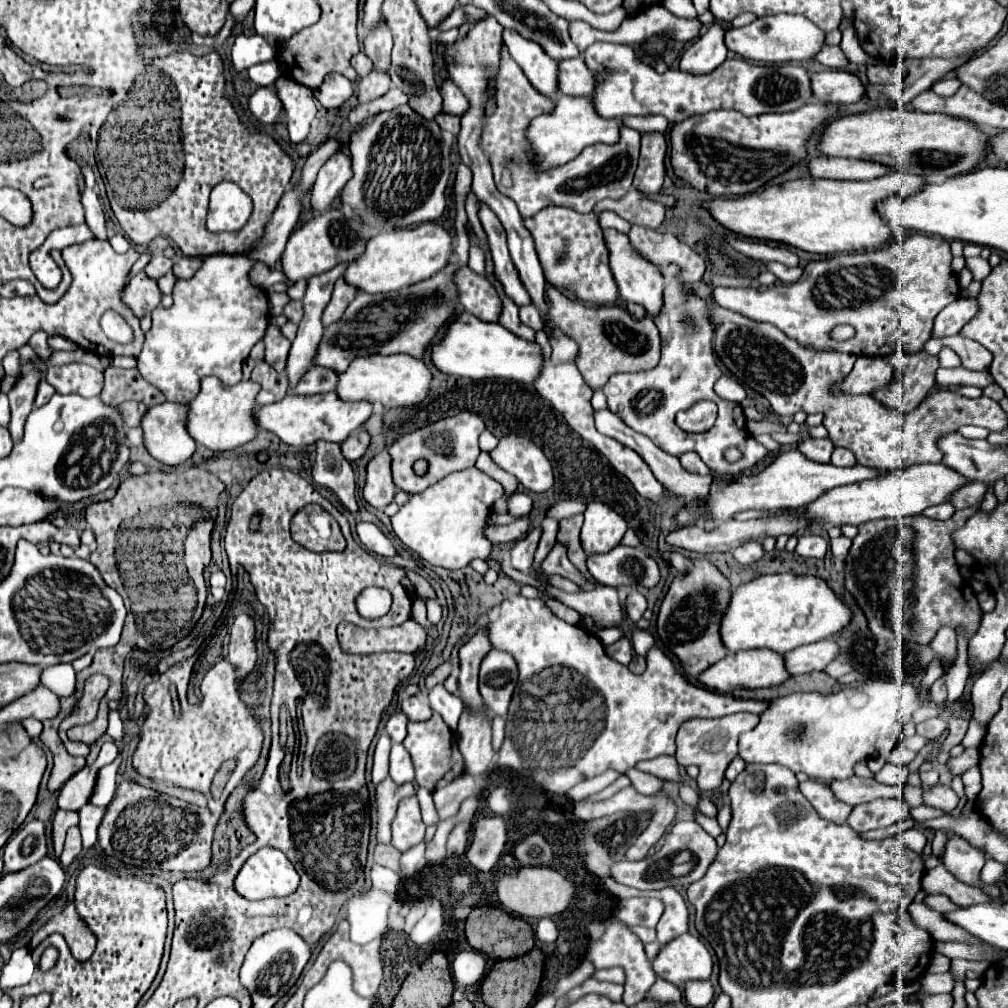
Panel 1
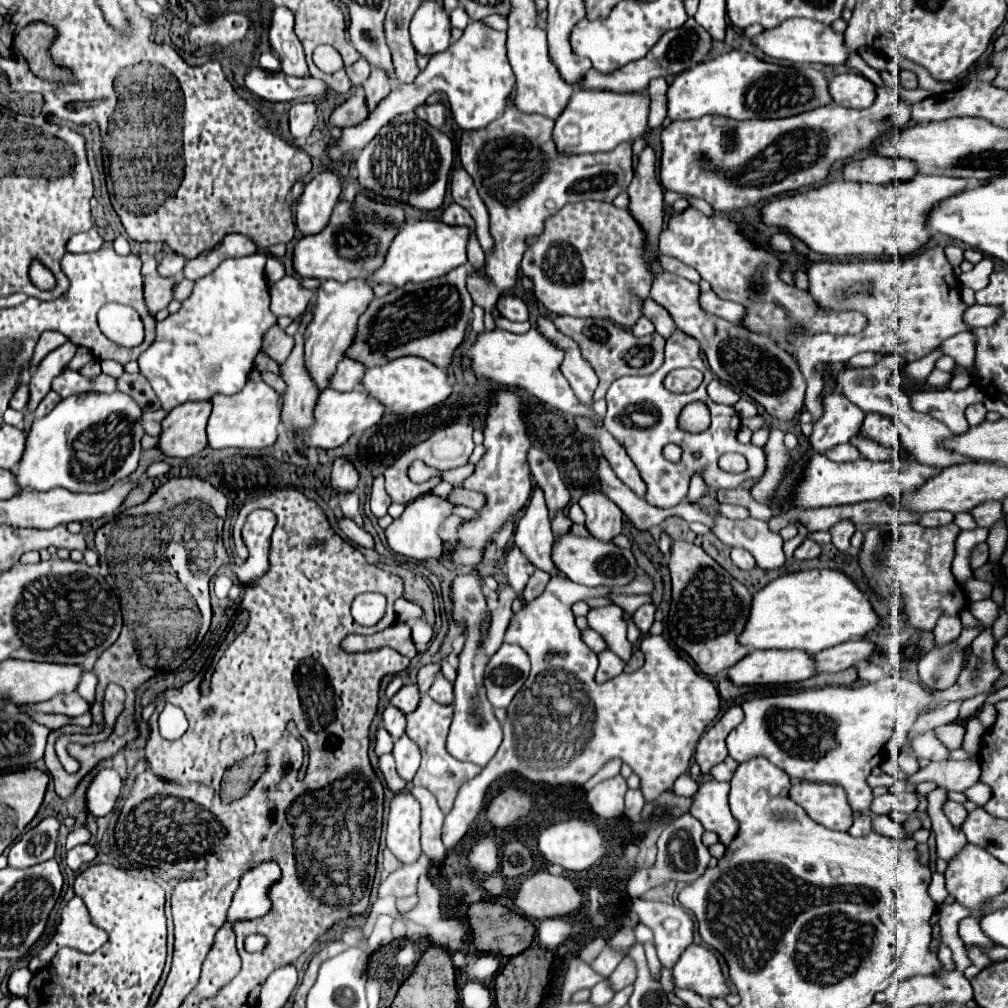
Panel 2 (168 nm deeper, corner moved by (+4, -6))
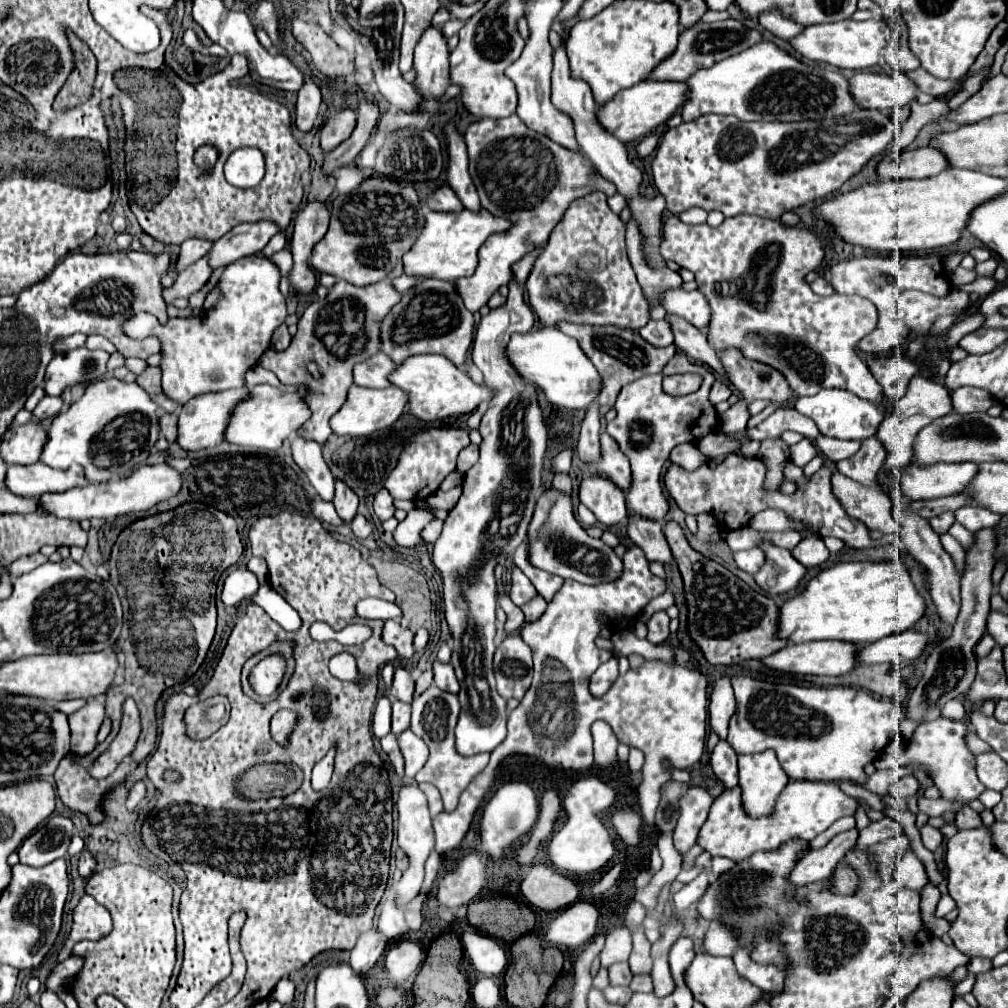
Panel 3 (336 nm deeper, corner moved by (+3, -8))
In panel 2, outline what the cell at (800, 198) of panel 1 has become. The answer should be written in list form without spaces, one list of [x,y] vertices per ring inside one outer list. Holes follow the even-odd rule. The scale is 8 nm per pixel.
[[[923,175],[909,181],[899,183],[883,183],[883,185],[871,185],[871,183],[853,183],[853,181],[835,181],[825,183],[821,187],[795,193],[789,197],[779,197],[769,201],[763,207],[763,221],[767,225],[775,225],[779,229],[785,229],[799,239],[803,239],[813,251],[829,257],[881,257],[881,255],[911,255],[919,251],[923,245],[929,243],[931,233],[927,229],[927,215],[945,199],[963,193],[967,189],[967,179],[959,177],[943,177],[943,175]]]

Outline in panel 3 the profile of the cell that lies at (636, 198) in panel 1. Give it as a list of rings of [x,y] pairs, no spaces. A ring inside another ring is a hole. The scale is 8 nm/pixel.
[[[672,215],[664,221],[662,237],[660,255],[666,261],[674,261],[680,267],[690,269],[696,275],[698,289],[710,301],[712,321],[706,337],[716,351],[738,347],[744,357],[776,367],[788,379],[798,397],[814,395],[822,389],[848,389],[860,399],[882,403],[882,387],[878,387],[878,381],[870,373],[868,365],[854,349],[858,341],[876,327],[878,319],[874,319],[874,315],[878,315],[878,311],[868,299],[856,295],[820,297],[812,293],[810,285],[804,283],[804,275],[820,265],[824,249],[810,231],[784,227],[780,221],[754,215],[728,217],[720,227],[710,227],[706,223],[686,225],[676,215]]]

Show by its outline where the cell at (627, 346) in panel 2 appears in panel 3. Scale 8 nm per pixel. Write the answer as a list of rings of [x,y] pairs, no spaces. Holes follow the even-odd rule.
[[[558,323],[556,329],[562,329],[562,333],[574,337],[584,355],[588,355],[588,359],[594,363],[594,367],[598,369],[598,373],[602,375],[602,391],[598,395],[598,403],[612,407],[618,391],[626,385],[636,381],[638,377],[650,375],[650,373],[660,373],[662,367],[674,357],[676,347],[668,345],[668,347],[654,347],[650,343],[646,343],[636,331],[628,331],[628,329],[620,329],[620,327],[596,327],[596,325],[572,325],[572,323]]]

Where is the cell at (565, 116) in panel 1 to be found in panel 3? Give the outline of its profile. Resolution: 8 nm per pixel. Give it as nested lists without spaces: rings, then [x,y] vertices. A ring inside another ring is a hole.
[[[642,81],[634,87],[618,91],[610,101],[598,105],[598,123],[622,143],[630,143],[648,135],[654,127],[664,123],[686,101],[686,83],[676,81]]]

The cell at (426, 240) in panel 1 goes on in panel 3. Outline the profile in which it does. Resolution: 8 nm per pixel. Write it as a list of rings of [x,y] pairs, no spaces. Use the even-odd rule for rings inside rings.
[[[468,209],[460,211],[460,213],[436,213],[436,211],[430,211],[426,215],[426,227],[422,229],[422,233],[418,235],[414,247],[410,247],[410,251],[402,257],[402,263],[404,263],[404,273],[410,275],[410,277],[434,277],[434,279],[458,279],[458,277],[468,277],[474,273],[476,269],[476,263],[478,263],[478,249],[480,245],[496,231],[506,231],[510,227],[510,221],[506,219],[500,219],[500,217],[494,217],[490,215],[486,209],[482,209],[480,213],[472,213]]]

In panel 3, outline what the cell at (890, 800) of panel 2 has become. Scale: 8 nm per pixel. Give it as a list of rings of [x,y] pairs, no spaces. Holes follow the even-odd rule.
[[[922,797],[922,799],[918,799],[918,809],[922,811],[922,813],[926,813],[928,817],[940,817],[942,813],[946,813],[946,811],[950,811],[954,805],[950,803],[950,801],[944,801],[944,799],[926,799],[926,797]]]

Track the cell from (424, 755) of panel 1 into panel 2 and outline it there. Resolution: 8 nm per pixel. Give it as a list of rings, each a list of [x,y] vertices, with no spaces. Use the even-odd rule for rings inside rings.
[[[423,695],[417,709],[407,715],[407,735],[419,745],[421,755],[423,755],[421,767],[419,767],[417,775],[413,777],[413,785],[429,787],[431,793],[437,797],[439,807],[441,807],[443,813],[449,813],[453,809],[453,801],[457,797],[459,787],[465,781],[473,779],[477,773],[481,773],[479,765],[461,763],[447,753],[445,741],[447,741],[447,731],[449,731],[449,725],[451,725],[451,717],[453,717],[453,707],[451,705],[441,705],[441,703],[433,701],[429,695]]]

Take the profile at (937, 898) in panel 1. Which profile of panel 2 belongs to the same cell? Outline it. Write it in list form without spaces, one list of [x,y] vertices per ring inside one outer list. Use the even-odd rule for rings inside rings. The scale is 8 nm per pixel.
[[[976,918],[962,919],[958,925],[958,933],[965,944],[978,944],[983,948],[995,946],[994,942],[983,933]]]

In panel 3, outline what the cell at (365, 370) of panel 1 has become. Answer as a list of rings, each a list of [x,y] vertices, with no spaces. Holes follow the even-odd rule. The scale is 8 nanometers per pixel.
[[[412,355],[390,373],[390,383],[408,393],[408,409],[416,419],[436,421],[448,415],[474,411],[482,401],[492,397],[484,385],[476,385],[464,371],[452,365],[442,355]]]

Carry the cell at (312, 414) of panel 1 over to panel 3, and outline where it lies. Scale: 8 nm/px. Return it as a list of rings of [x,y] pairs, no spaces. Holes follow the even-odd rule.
[[[352,385],[348,389],[346,395],[346,403],[338,409],[338,413],[330,419],[330,427],[332,433],[342,437],[342,435],[350,435],[350,437],[364,437],[370,435],[378,429],[386,429],[390,427],[390,423],[394,423],[394,419],[398,419],[406,407],[406,393],[398,391],[398,387],[386,387],[386,389],[364,389],[364,387],[356,387]]]

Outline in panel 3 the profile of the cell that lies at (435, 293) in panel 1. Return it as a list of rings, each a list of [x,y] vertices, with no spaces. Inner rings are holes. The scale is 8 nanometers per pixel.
[[[424,279],[418,281],[410,291],[406,291],[402,299],[392,307],[390,315],[382,319],[380,351],[390,355],[390,359],[394,359],[394,363],[398,365],[412,355],[436,353],[450,359],[456,367],[462,367],[474,337],[472,331],[474,317],[462,303],[462,297],[458,295],[454,281]]]

